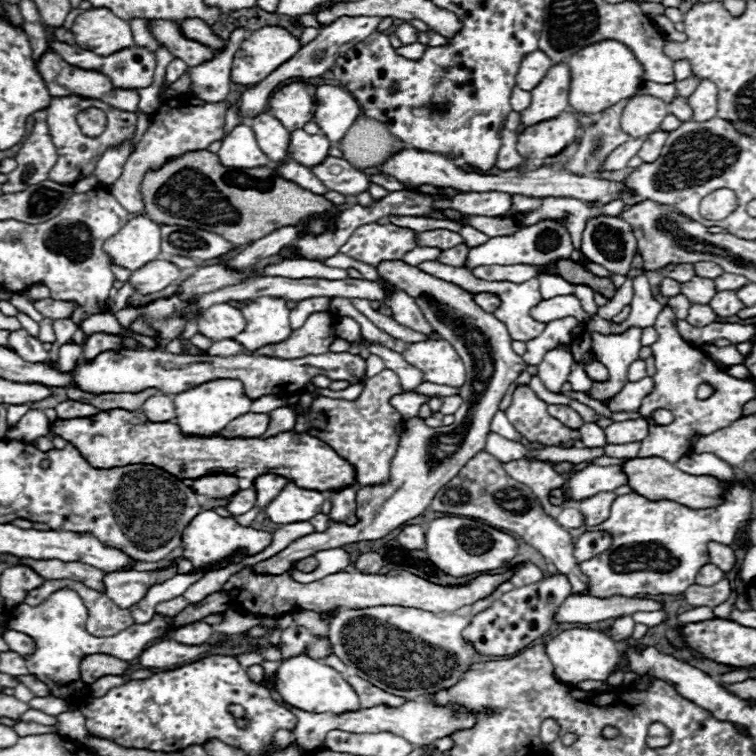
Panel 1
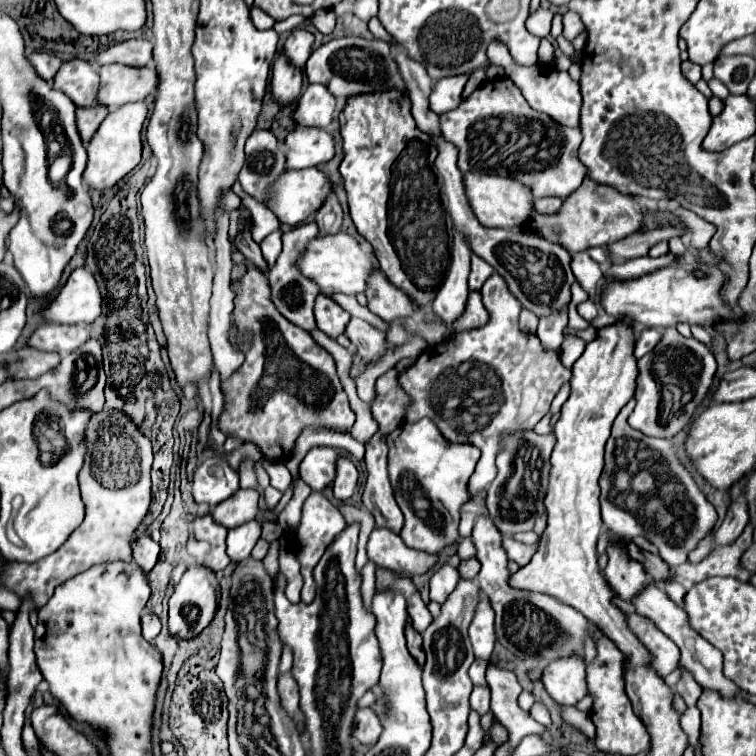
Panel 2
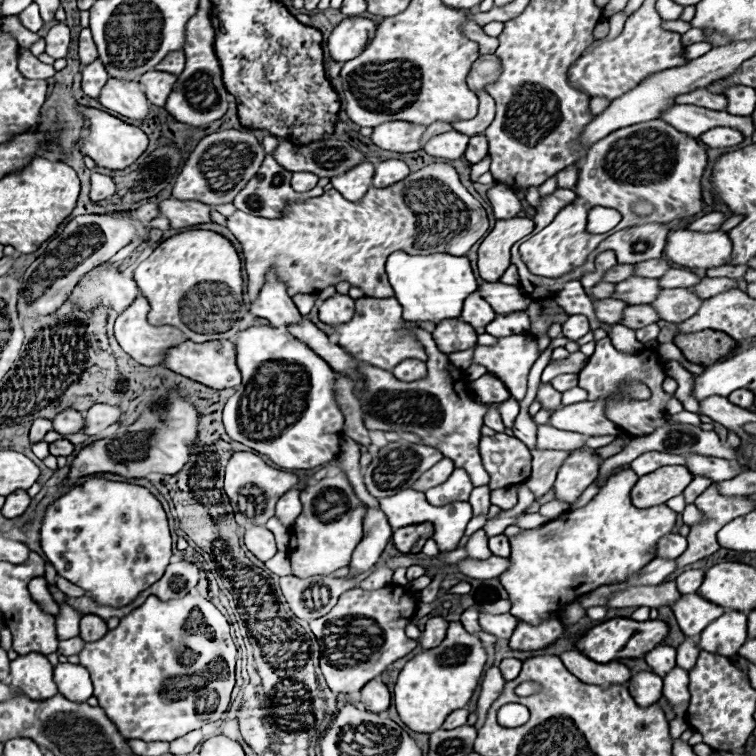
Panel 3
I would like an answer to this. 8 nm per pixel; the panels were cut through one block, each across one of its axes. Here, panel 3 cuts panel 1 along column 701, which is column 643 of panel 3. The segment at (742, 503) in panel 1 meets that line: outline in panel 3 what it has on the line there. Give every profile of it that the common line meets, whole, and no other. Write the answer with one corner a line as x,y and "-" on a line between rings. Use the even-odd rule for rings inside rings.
632,470
618,472
606,480
600,492
586,506
568,510
560,514
556,520
550,520
548,524
522,530
520,534
510,538
510,546
512,546
510,570
498,576
498,580
502,580
502,586
510,594
512,616
530,624
538,624
550,614
560,614
564,606
568,606
574,598
580,598
590,590
596,590
598,586
624,582
632,574
638,574
642,566
646,566
646,562
652,562
656,558
656,542
674,532
678,514
670,510
666,504
660,504
656,508
644,508
644,510
634,508
630,502
630,488
634,484
636,484
636,474

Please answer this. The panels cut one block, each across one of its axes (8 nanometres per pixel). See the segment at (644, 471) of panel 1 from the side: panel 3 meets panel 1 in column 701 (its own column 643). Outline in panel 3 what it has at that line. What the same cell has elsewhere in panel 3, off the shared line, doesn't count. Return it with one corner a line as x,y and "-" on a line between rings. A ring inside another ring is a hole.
662,466
646,476
640,476
630,492
630,498
636,508
658,506
682,494
690,482
692,474
686,466

